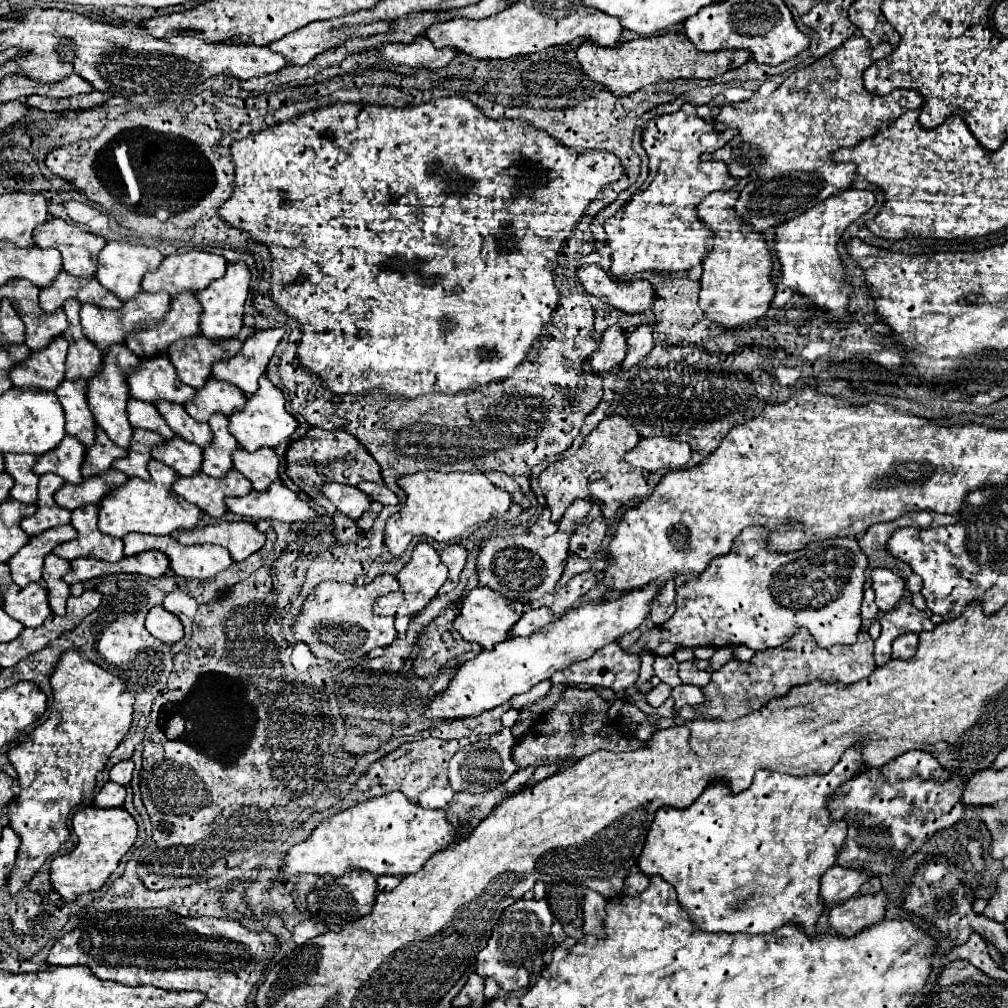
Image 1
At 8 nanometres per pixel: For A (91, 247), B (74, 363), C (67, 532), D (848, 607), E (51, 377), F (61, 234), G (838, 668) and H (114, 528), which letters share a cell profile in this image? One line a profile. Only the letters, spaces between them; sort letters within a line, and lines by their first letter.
A F
B
C
D
E
G
H

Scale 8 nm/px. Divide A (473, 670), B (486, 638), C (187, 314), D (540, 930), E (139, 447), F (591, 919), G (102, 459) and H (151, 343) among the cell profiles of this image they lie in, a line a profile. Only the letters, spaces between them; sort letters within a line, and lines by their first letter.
A
B
C H
D
E
F
G

